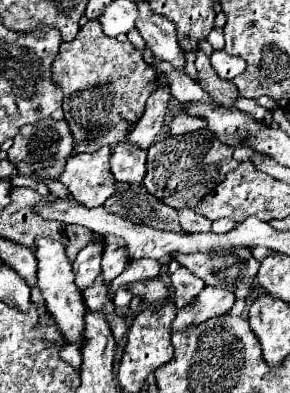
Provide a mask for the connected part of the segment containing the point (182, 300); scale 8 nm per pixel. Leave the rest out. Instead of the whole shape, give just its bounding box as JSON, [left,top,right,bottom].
[171,267,205,307]

